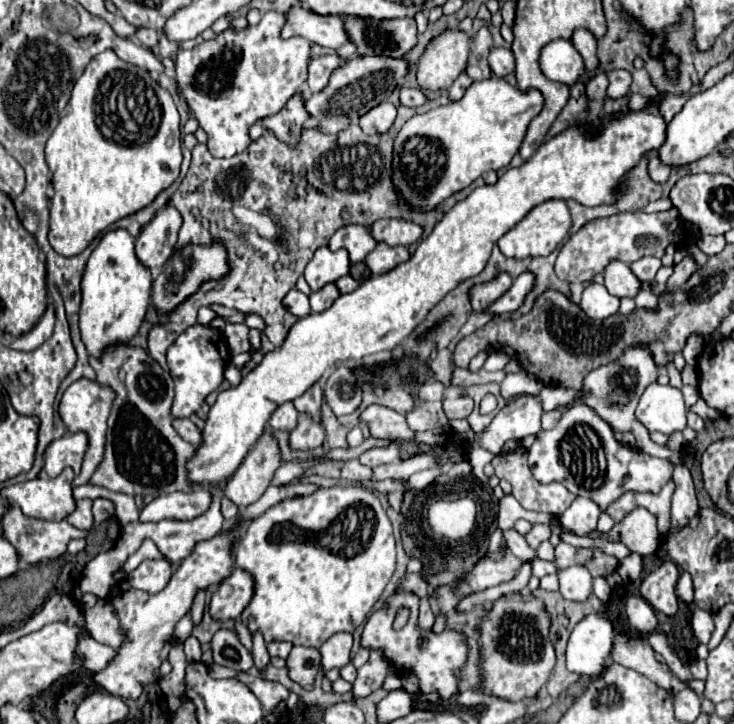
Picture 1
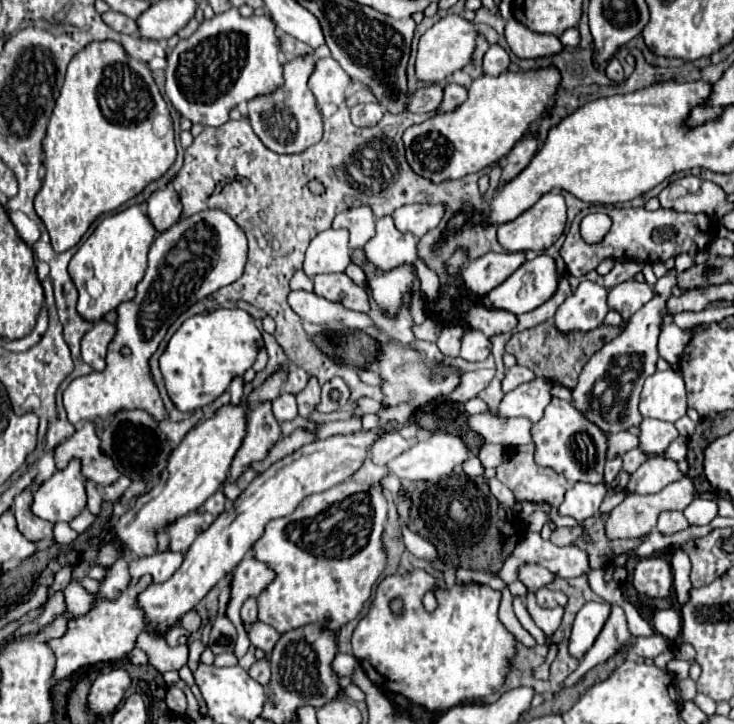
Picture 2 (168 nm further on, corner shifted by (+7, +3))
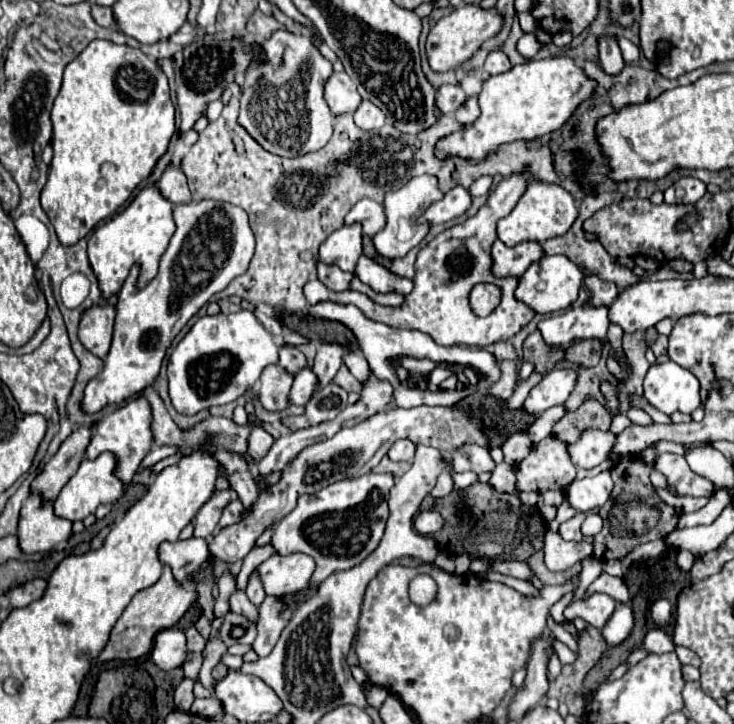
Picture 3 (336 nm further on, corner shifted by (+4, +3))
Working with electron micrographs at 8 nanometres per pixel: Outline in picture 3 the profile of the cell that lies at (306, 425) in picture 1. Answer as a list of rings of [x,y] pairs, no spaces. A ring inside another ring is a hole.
[[[322,343],[320,345],[318,355],[314,359],[314,367],[312,367],[312,371],[318,377],[316,391],[320,391],[324,385],[328,385],[334,379],[336,371],[342,365],[342,355],[344,355],[344,349],[336,343]]]

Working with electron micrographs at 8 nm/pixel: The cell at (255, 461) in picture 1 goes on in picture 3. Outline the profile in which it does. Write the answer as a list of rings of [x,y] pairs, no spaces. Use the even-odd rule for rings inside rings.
[[[268,365],[258,381],[258,399],[266,411],[284,411],[288,407],[288,391],[292,375],[280,365]]]

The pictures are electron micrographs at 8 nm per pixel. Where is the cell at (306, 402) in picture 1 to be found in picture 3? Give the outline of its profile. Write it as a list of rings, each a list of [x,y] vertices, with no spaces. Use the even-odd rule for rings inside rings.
[[[280,347],[280,361],[278,363],[288,373],[296,375],[300,369],[306,367],[306,357],[296,347]]]

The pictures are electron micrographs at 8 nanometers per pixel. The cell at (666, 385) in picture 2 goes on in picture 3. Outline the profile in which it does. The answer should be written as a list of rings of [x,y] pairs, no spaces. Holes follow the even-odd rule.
[[[674,361],[658,363],[658,365],[652,365],[648,369],[648,373],[646,373],[646,379],[644,379],[644,399],[652,407],[662,411],[664,415],[672,415],[676,411],[692,413],[694,409],[700,407],[700,383],[688,369],[676,365]]]

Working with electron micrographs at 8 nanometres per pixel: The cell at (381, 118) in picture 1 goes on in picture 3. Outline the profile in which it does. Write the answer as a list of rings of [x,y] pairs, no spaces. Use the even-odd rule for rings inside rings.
[[[362,101],[360,107],[354,111],[354,123],[366,131],[380,129],[384,125],[384,121],[386,121],[384,113],[372,101]]]

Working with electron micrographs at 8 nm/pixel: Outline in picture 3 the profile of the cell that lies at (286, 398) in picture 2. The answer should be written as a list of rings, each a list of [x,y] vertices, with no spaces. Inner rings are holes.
[[[310,367],[302,369],[294,377],[294,383],[292,383],[292,389],[290,389],[290,395],[288,395],[288,405],[306,405],[314,387],[316,387],[316,383],[318,383],[318,379],[310,371]]]

